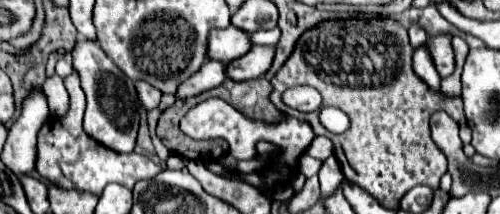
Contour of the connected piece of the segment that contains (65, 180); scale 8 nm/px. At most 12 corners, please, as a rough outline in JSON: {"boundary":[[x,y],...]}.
{"boundary":[[79,76],[65,78],[69,112],[39,130],[37,172],[63,190],[101,194],[161,172],[83,130]]}

